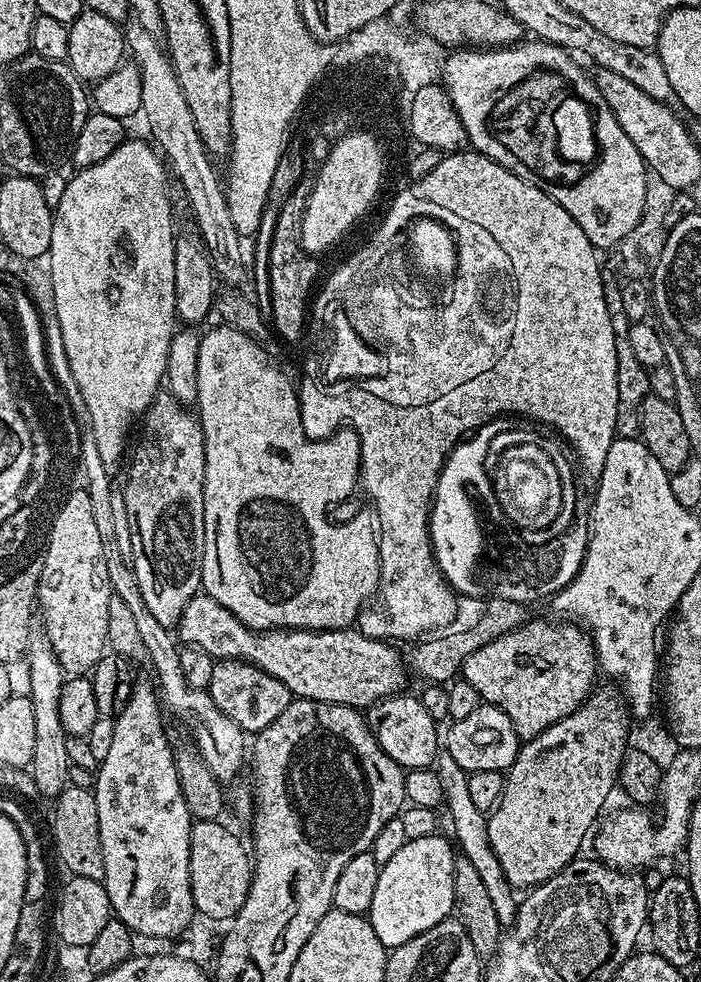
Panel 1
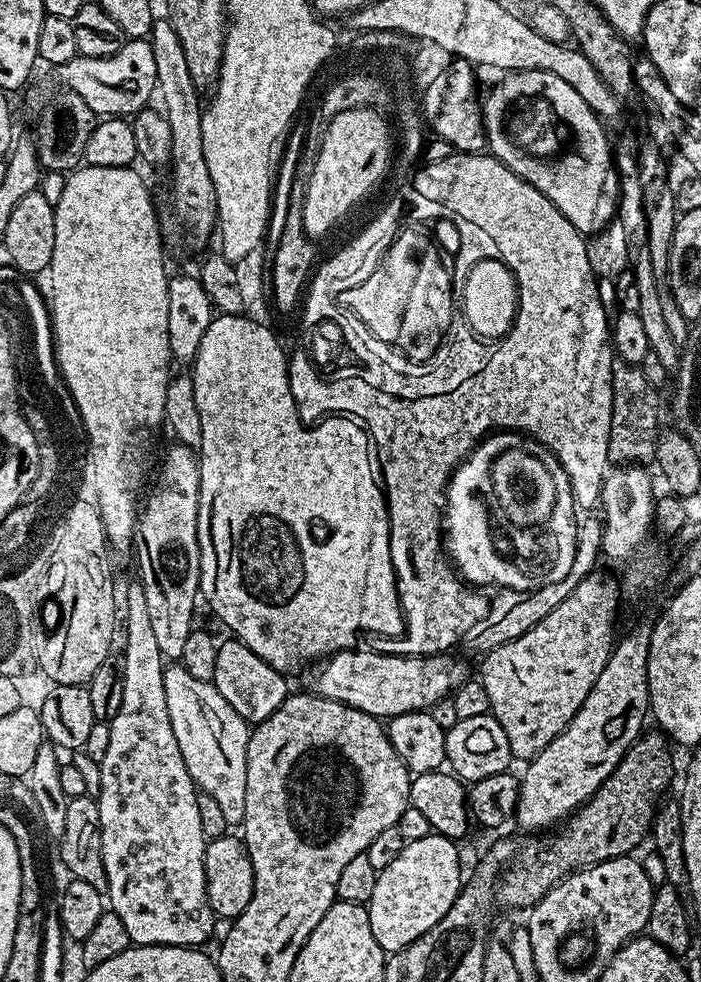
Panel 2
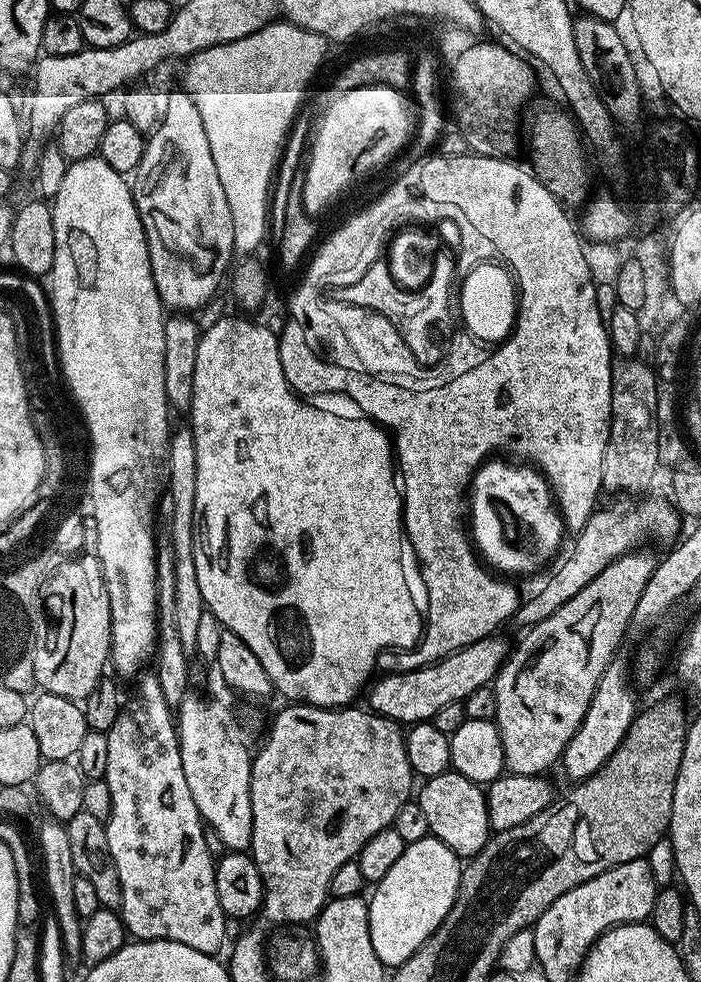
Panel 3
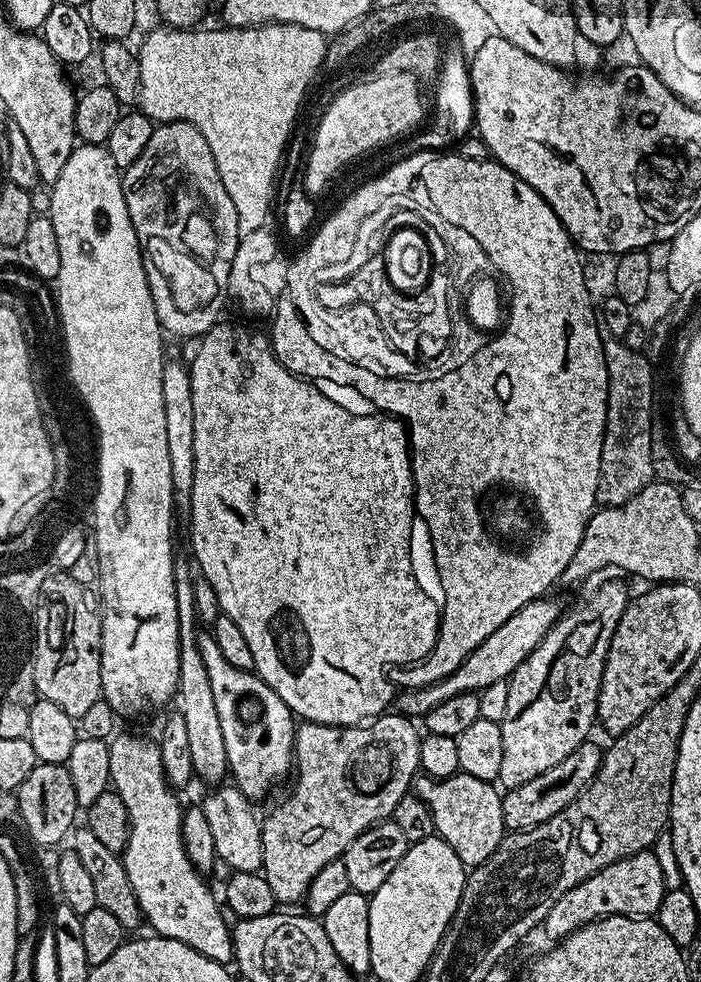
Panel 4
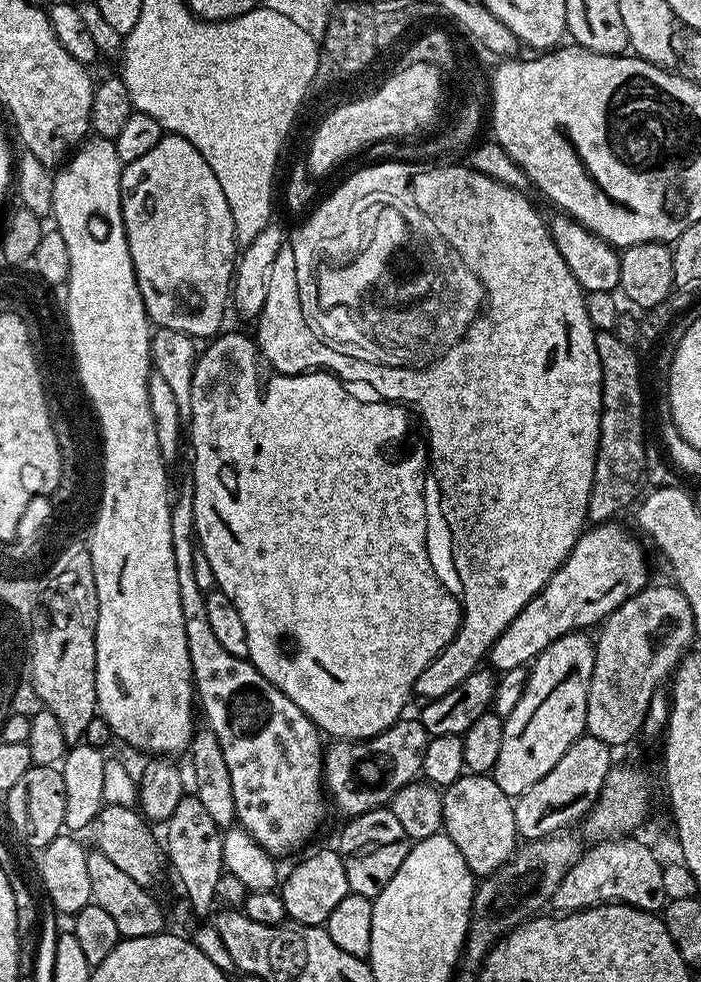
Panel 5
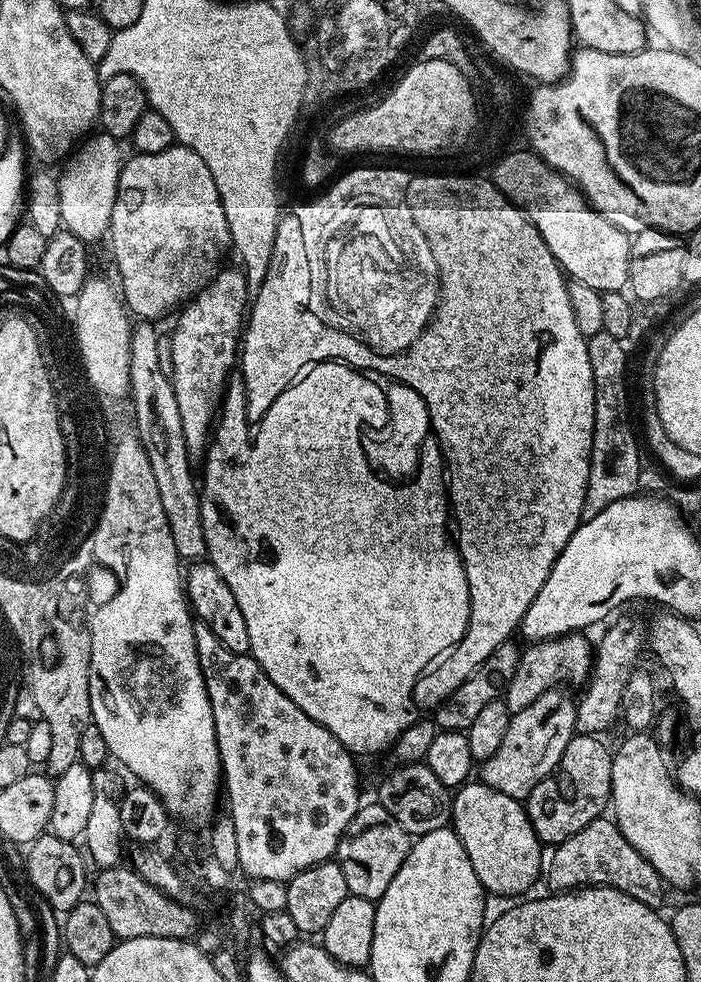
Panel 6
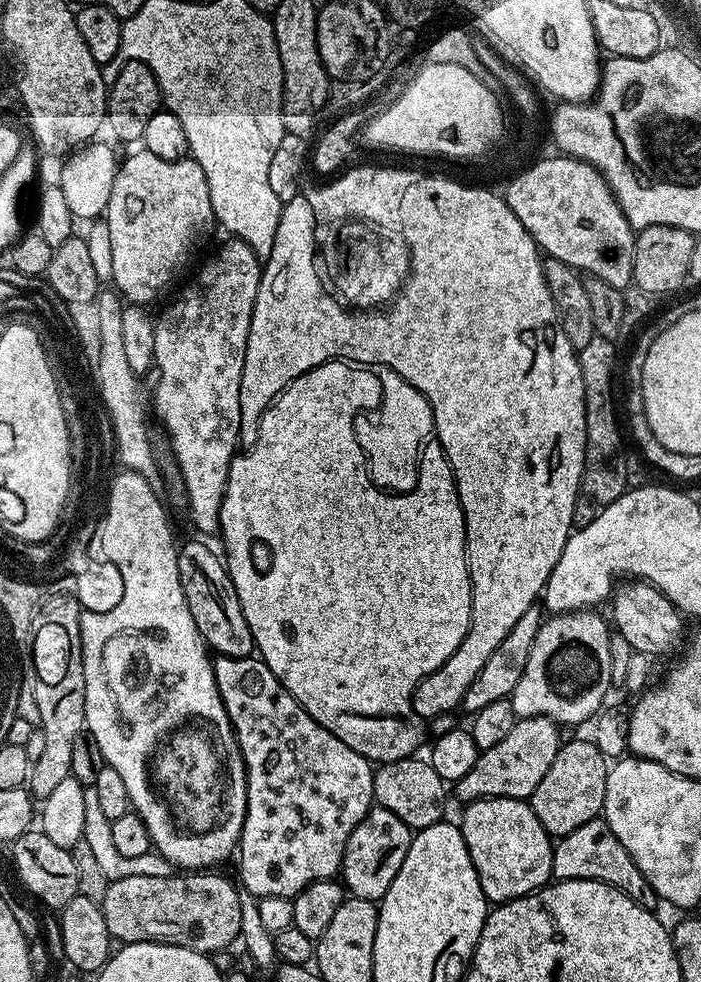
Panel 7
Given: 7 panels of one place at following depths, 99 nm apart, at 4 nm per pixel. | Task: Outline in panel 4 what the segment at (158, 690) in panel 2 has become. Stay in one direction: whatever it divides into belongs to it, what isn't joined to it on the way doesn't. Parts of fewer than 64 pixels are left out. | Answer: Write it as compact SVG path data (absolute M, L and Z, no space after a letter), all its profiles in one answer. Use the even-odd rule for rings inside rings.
M117 734L108 749L110 784L118 798L122 798L128 815L128 841L122 859L126 878L134 886L134 898L138 898L141 917L155 935L182 942L219 964L231 965L232 930L229 921L224 921L225 913L217 893L215 896L208 889L184 849L184 812L176 797L179 795L164 777L157 741Z

